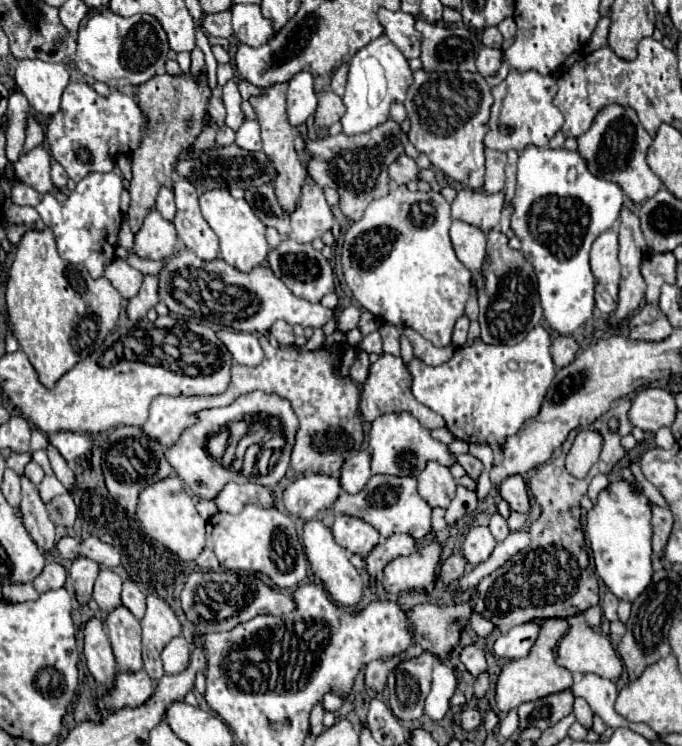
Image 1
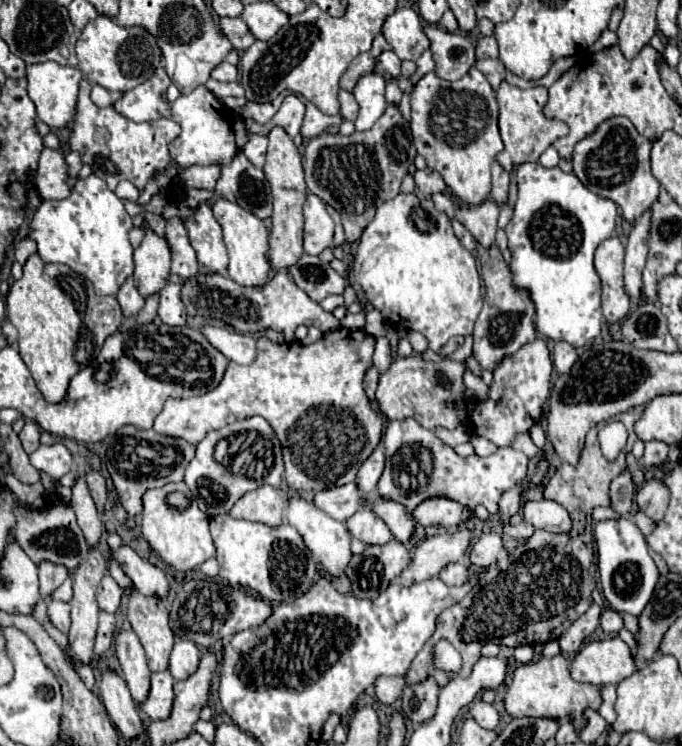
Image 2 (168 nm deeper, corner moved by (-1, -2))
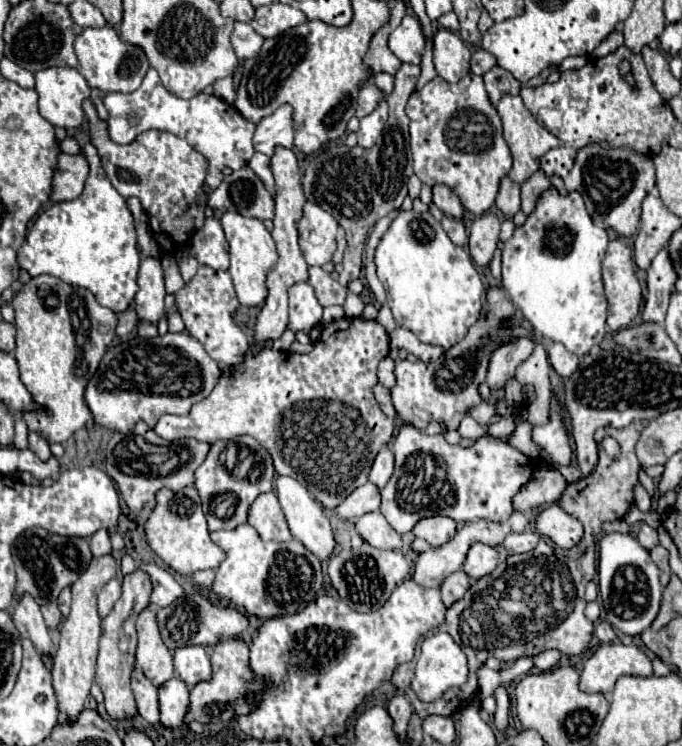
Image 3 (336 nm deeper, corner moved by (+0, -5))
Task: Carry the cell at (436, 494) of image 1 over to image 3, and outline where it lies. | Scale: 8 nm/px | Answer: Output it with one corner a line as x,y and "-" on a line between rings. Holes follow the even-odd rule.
443,515
421,519
413,527
415,537
425,539
431,547
437,547
437,545
443,545
445,541
449,541
455,535
455,531
457,531
457,523
449,517
443,517

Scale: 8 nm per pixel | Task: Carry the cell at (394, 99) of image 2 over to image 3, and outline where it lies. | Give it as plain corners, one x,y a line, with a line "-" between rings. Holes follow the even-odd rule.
377,73
377,75
373,77
373,83
375,83
385,95
389,95
389,93
393,91
393,75
389,75
389,73

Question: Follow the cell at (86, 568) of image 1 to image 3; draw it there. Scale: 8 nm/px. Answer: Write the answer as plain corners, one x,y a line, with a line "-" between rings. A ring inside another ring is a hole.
113,555
95,557
89,565
89,569
79,577
79,581
73,585
73,601
71,601
71,613
67,615
65,623
61,625
61,641
59,649
53,659
53,689
59,703
59,717
63,723
75,723
79,713
83,711
85,697
89,695
89,689
93,685
95,677
95,659
99,649
99,625
101,617
97,613
97,593
99,589
111,581
117,575
117,563

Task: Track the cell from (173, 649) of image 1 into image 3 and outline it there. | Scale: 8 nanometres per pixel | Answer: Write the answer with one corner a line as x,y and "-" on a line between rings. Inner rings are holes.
181,647
175,651
175,671
177,677
183,679
189,687
197,685
199,681
209,681
213,669
205,647

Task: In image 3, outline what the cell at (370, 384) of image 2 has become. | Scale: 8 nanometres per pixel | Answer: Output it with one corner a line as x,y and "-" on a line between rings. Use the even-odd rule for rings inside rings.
381,383
375,387
375,397
379,401
379,407
383,409
383,413
389,417
389,419
395,419
397,417
397,411
393,409
393,403
391,403
391,393
389,389
385,389

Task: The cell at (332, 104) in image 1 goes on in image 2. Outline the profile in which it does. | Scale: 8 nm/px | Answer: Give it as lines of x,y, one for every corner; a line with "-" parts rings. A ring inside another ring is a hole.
340,90
340,92
338,92
338,100
340,100
340,114
342,114
342,118
344,118
344,120
356,120
358,104
356,104
352,92

